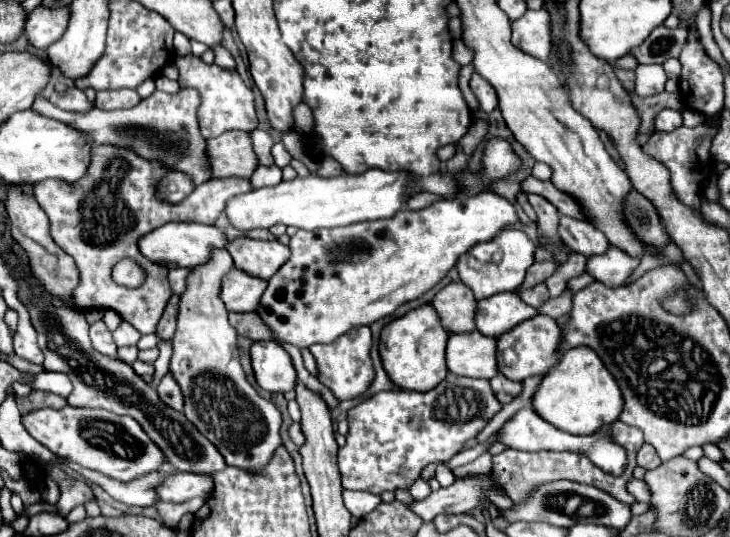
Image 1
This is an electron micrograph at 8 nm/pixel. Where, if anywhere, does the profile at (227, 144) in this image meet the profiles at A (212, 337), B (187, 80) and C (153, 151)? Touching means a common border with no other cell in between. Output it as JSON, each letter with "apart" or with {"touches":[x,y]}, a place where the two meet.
{"A":"apart","B":{"touches":[228,131]},"C":{"touches":[208,159]}}

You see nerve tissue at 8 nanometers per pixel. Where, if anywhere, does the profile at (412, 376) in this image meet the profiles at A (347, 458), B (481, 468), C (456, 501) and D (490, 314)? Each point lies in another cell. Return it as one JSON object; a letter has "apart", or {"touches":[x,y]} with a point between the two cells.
{"A":{"touches":[422,391]},"B":"apart","C":"apart","D":"apart"}

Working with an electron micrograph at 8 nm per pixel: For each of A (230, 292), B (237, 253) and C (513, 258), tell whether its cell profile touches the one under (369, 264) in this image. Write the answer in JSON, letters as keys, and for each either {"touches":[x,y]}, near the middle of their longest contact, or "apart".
{"A":{"touches":[261,296]},"B":{"touches":[283,263]},"C":{"touches":[481,242]}}

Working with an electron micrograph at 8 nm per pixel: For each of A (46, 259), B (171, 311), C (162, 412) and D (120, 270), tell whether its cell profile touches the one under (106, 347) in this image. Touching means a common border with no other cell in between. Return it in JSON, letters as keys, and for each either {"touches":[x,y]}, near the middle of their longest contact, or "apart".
{"A":"apart","B":"apart","C":{"touches":[96,348]},"D":"apart"}

